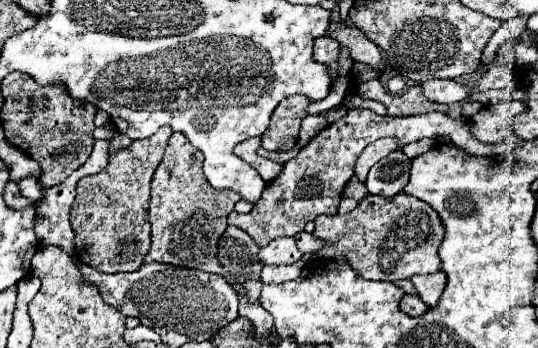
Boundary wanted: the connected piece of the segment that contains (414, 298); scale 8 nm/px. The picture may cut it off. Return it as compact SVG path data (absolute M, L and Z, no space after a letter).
M404 295L400 309L410 317L420 317L428 311L428 307L422 303L422 299L418 295Z

